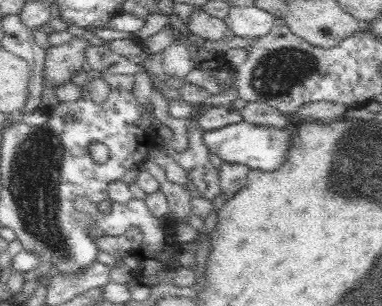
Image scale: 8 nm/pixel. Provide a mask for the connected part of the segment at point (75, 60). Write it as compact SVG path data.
M72 35L68 43L49 46L42 53L45 58L43 79L62 85L62 82L70 82L70 77L82 69L82 63L86 61L85 51L92 44L82 36Z

